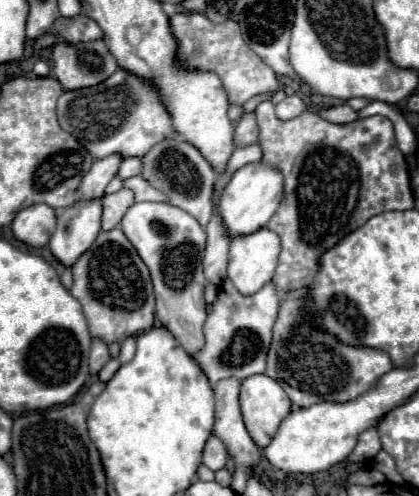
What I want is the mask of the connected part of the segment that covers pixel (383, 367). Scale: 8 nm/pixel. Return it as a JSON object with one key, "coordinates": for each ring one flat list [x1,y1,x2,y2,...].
{"coordinates":[[307,288,293,290,281,304,277,322,273,326,273,344,269,348,265,374,277,380,291,402,301,408,319,402,351,402,371,390,377,380,393,368,393,364,385,352,345,346,333,336,327,336,327,332,313,330,307,322,303,322,305,294]]}

